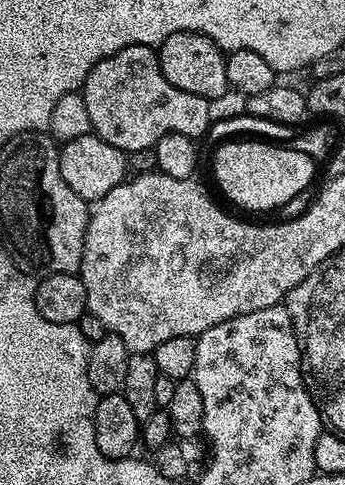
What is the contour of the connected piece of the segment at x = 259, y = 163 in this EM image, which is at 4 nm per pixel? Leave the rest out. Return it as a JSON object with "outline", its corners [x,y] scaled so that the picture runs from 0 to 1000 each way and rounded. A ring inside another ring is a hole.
{"outline":[[[696,287],[649,291],[614,328],[614,361],[638,384],[638,394],[684,427],[710,427],[719,435],[788,435],[797,427],[823,427],[843,410],[858,410],[904,377],[922,336],[901,324],[870,315],[841,299],[814,299],[800,291],[745,291]]]}

